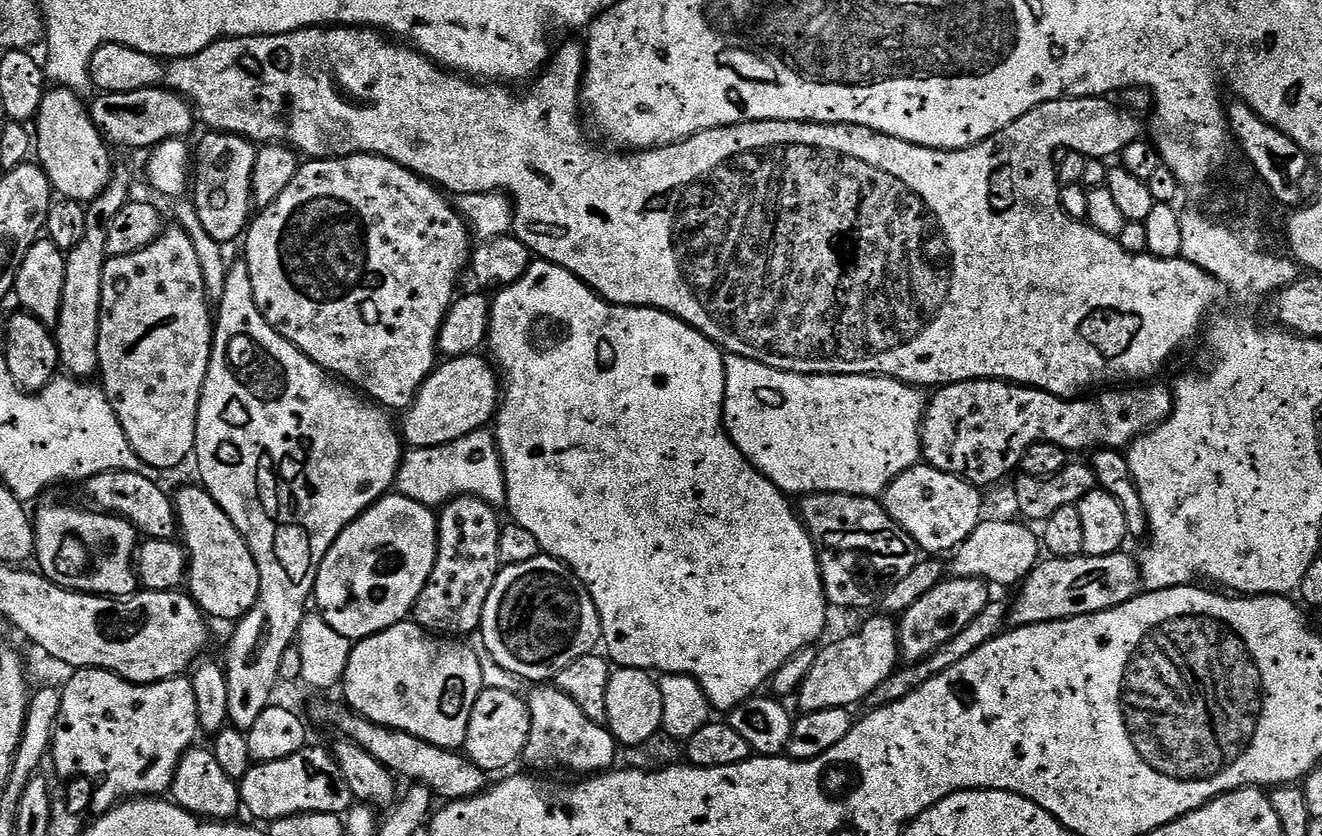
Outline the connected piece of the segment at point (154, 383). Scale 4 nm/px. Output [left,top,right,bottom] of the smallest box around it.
[98,226,214,470]

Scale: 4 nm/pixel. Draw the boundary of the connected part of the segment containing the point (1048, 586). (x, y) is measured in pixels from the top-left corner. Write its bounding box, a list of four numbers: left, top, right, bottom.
[1010,550,1142,625]

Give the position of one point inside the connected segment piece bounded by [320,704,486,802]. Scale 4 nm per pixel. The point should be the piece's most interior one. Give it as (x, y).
(448, 773)

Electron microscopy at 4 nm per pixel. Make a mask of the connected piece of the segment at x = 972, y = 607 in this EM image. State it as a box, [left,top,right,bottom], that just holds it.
[899,576,990,664]

